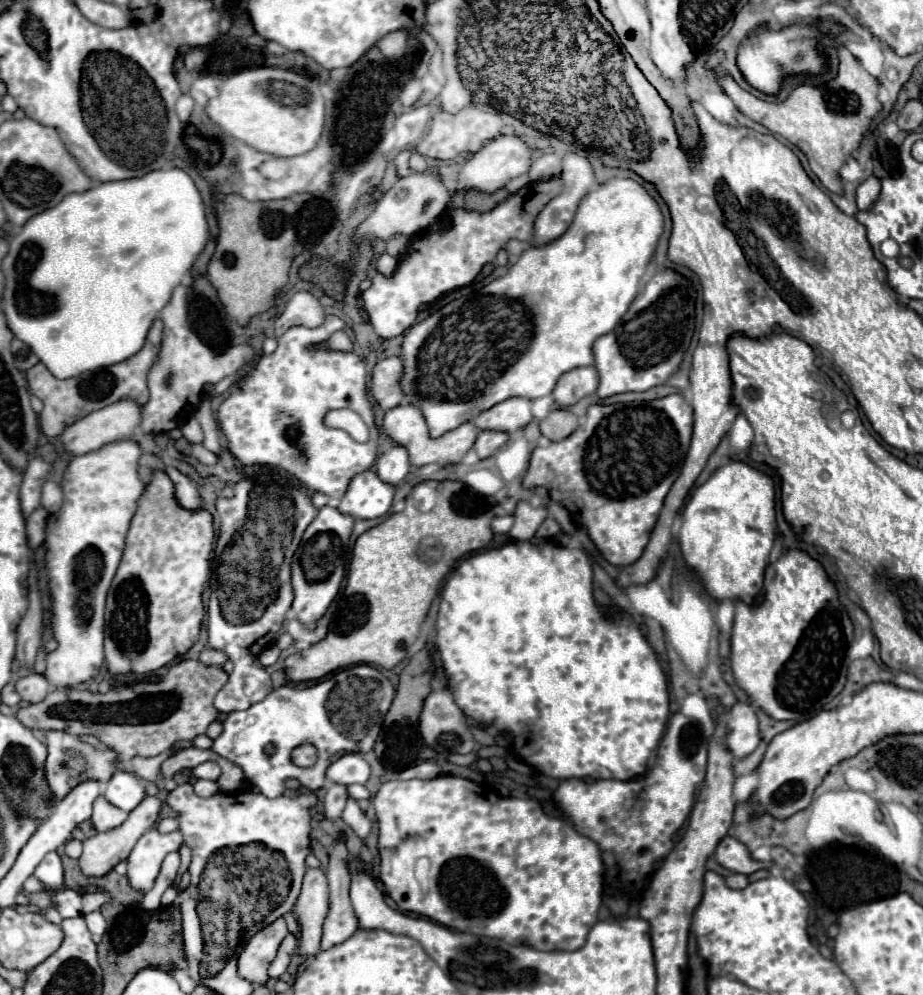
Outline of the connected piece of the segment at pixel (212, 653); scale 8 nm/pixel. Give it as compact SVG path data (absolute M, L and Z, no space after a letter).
M211 647L203 649L201 655L199 655L199 659L201 659L203 663L207 663L207 665L223 665L223 663L227 661L227 657L225 657L223 651L219 651L219 649L211 649Z

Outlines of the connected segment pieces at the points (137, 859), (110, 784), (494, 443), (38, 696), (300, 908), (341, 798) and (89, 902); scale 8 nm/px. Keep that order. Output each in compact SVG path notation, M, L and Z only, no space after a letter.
M149 829L147 833L143 833L131 855L127 857L129 883L139 891L149 891L155 877L159 875L165 855L171 851L179 851L181 843L183 835L179 831L159 833L157 829Z
M117 771L105 783L103 795L119 809L131 811L145 799L145 781L131 771Z
M479 431L473 449L477 451L477 455L479 455L481 459L485 459L485 457L489 457L495 449L503 447L507 441L509 441L509 433L505 433L505 431Z
M31 673L27 677L21 677L15 683L15 689L17 689L17 693L21 695L23 701L37 703L37 701L43 701L47 697L47 693L51 691L51 685L47 683L47 679L43 675Z
M307 869L303 889L295 903L295 913L301 923L299 951L303 955L317 955L321 943L321 925L329 911L329 883L321 869Z
M339 783L329 785L329 787L327 787L325 801L323 801L325 817L327 817L327 819L337 819L337 817L341 817L347 799L349 799L349 795L347 795L347 787L345 787L345 785L339 785Z
M89 893L89 895L83 895L83 911L89 913L89 911L97 911L101 909L101 905L105 903L105 893Z

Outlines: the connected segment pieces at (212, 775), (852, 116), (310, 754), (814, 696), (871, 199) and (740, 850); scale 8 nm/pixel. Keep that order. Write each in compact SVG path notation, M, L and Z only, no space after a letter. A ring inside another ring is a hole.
M207 761L207 763L201 763L197 765L193 771L191 771L195 777L199 779L211 779L211 781L217 781L219 775L221 775L221 767L213 761Z
M839 49L839 73L835 81L825 83L825 87L799 85L787 99L777 103L765 103L753 97L729 77L719 79L719 83L741 113L767 127L771 133L779 133L789 143L797 145L807 155L809 165L821 183L829 191L843 195L839 171L859 149L873 117L881 111L881 101L877 99L877 79L861 67L849 49Z
M301 745L299 747L299 767L311 767L317 761L317 749L313 745Z
M785 549L775 563L769 563L769 567L765 571L765 583L763 583L761 595L751 605L747 605L743 601L735 603L735 623L733 623L733 635L731 635L731 669L733 669L737 685L769 717L773 717L773 719L801 719L801 721L805 721L805 719L815 717L819 711L823 711L823 707L829 701L833 701L843 691L845 681L847 681L847 651L849 651L851 643L853 643L853 623L849 619L849 613L847 613L845 605L839 601L837 587L827 577L825 567L817 559L813 559L807 551L803 551L803 549Z
M875 175L867 177L859 187L857 187L857 207L859 211L871 211L875 201L879 199L881 193L881 183Z
M723 837L723 841L717 845L717 851L715 851L715 859L729 871L735 871L735 873L743 873L743 875L749 875L757 869L771 869L773 863L761 863L761 861L753 861L747 847L743 843L739 843L737 839L733 837Z

